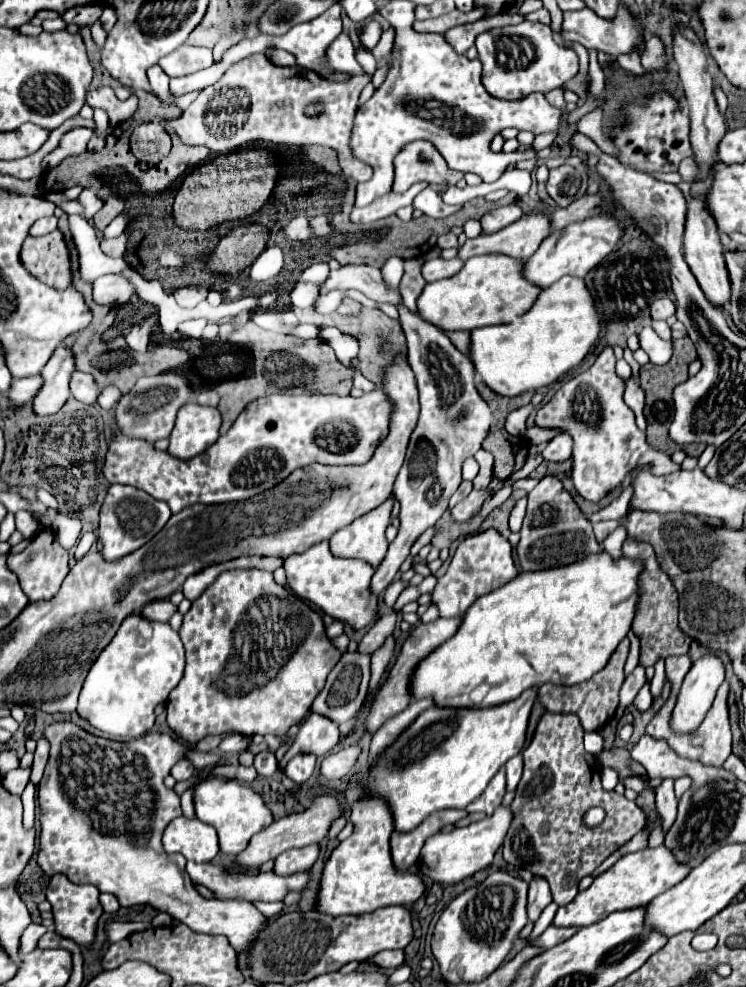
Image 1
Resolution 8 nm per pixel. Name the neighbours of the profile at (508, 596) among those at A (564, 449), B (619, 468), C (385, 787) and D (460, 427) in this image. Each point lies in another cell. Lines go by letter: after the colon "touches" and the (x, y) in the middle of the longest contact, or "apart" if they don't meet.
A: apart
B: apart
C: touches (512, 699)
D: apart

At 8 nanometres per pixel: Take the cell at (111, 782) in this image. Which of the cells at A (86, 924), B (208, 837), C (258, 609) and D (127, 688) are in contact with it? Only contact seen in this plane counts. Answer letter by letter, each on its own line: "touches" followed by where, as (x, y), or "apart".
A: touches (75, 882)
B: touches (163, 844)
C: touches (181, 740)
D: touches (129, 739)

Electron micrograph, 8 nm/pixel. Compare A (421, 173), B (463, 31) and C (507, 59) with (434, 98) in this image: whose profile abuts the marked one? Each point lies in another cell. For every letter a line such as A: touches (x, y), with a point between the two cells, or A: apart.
A: touches (436, 150)
B: touches (451, 47)
C: touches (498, 97)

